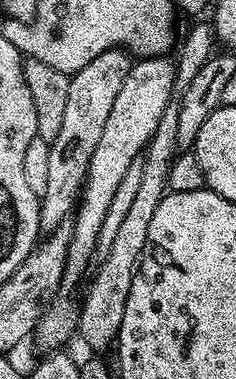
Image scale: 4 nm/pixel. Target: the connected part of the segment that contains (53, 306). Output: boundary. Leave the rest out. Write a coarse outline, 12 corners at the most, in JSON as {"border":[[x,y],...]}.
{"border":[[134,60],[91,155],[60,292],[35,341],[60,350],[78,332],[76,291],[127,167],[167,103],[175,65]]}

